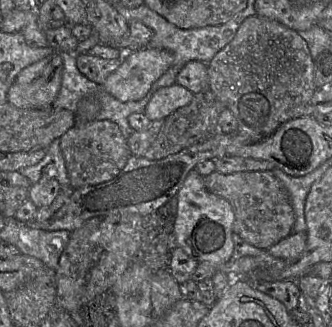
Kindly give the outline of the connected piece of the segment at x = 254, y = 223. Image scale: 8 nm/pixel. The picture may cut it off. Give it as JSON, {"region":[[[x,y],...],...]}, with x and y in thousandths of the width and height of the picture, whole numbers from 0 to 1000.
{"region":[[[648,523],[611,541],[617,572],[678,606],[699,630],[708,676],[702,709],[744,743],[807,765],[883,713],[889,651],[855,566],[801,523],[747,523],[672,532]]]}

